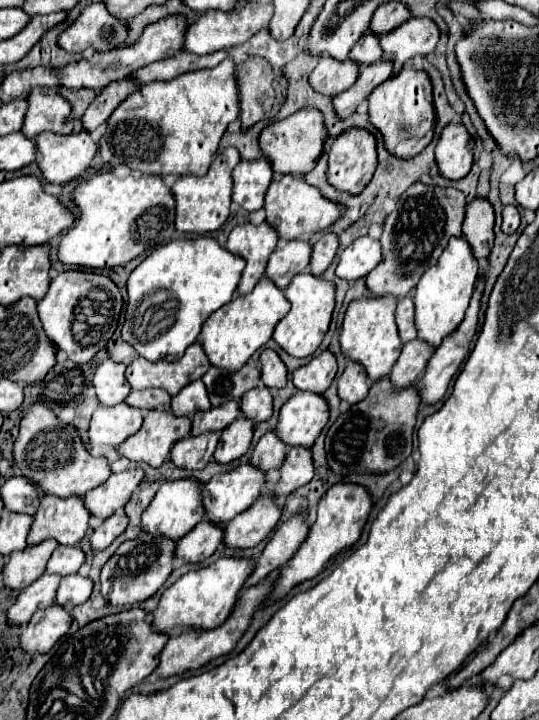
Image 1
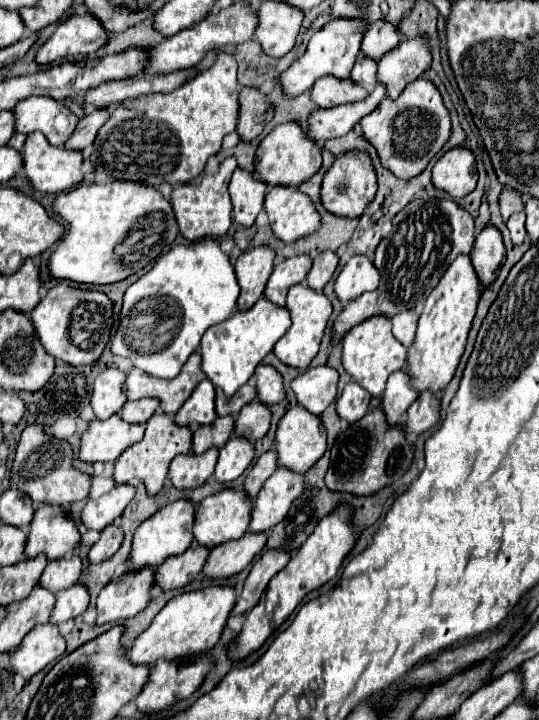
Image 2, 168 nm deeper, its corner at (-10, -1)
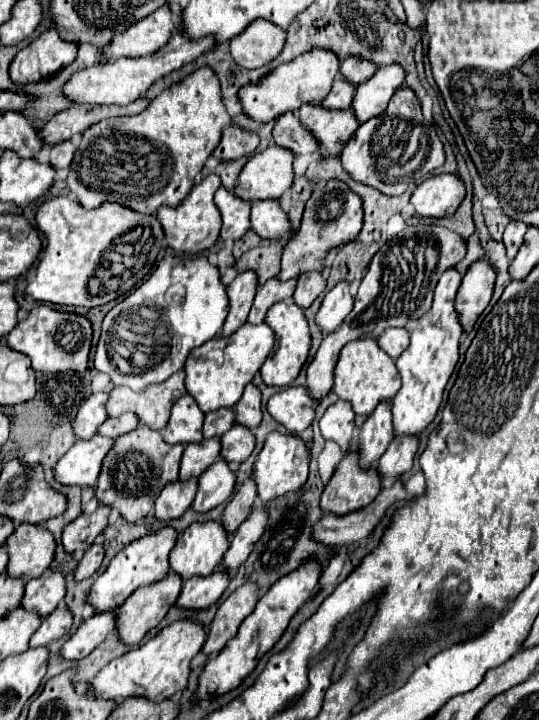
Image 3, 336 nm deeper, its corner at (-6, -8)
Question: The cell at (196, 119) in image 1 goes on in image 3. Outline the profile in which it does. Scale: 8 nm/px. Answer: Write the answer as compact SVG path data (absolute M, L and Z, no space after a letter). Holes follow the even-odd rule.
M203 67L201 71L185 77L181 83L175 83L161 91L143 113L135 117L103 119L101 123L91 125L87 131L83 131L81 143L71 161L69 175L65 177L65 185L75 195L75 201L79 201L85 209L99 207L105 201L131 207L133 211L139 211L143 215L153 215L161 205L177 207L189 195L197 173L203 169L203 163L219 145L221 129L229 123L231 117L221 103L219 81L211 69Z

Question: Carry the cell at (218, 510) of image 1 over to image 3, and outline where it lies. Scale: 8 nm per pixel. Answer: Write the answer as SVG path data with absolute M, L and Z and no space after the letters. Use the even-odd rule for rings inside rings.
M193 523L183 531L183 535L177 537L177 543L169 555L171 571L179 573L183 581L195 575L207 577L221 563L227 547L229 537L219 523Z

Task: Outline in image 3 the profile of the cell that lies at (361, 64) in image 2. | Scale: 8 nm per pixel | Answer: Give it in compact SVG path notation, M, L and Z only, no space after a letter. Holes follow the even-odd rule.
M341 75L335 77L335 83L331 85L329 95L323 99L321 107L325 109L349 109L353 99L353 85L341 79Z

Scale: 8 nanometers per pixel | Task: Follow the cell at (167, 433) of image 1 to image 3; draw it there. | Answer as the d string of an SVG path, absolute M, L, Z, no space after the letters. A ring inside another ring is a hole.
M139 425L129 435L117 437L111 451L107 453L107 459L103 459L95 487L97 501L101 505L117 509L127 523L139 523L147 519L159 491L177 479L181 455L183 445L167 445L159 431L153 431L145 425ZM133 455L137 457L137 463L133 463Z

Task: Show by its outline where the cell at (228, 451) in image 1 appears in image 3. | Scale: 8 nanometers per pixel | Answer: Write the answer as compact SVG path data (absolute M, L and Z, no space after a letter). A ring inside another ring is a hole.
M217 459L201 477L197 495L193 501L193 509L199 513L207 513L229 499L235 485L235 473L223 459Z

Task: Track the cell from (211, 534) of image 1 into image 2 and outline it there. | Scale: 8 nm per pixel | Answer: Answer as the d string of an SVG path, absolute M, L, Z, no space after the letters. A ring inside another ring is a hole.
M195 546L187 548L187 552L179 556L169 556L159 568L155 568L155 584L159 584L165 590L189 584L201 574L207 556L209 556L207 548Z

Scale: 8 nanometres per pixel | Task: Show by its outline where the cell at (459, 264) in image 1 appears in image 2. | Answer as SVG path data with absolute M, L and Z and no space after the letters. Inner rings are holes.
M457 256L457 260L451 262L439 284L429 294L419 318L415 342L407 352L407 370L413 376L413 384L419 392L431 388L435 394L439 394L453 378L459 358L465 350L467 334L471 330L479 298L479 276L475 276L475 270L471 268L471 258Z

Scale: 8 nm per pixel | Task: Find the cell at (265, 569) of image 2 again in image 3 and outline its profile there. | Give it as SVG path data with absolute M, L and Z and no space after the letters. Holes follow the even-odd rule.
M245 583L219 605L215 619L207 631L207 643L203 645L205 655L219 653L227 645L227 641L237 633L243 619L255 609L257 591L259 589L255 587L255 583Z

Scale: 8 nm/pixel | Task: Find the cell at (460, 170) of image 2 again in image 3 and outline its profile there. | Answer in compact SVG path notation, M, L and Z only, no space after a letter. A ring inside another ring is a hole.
M435 175L425 179L411 195L417 217L451 217L465 197L465 185L457 175Z

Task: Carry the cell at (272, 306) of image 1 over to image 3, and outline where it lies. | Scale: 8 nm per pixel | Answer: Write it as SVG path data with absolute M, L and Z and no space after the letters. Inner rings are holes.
M245 323L239 331L235 331L235 335L227 339L211 339L209 343L193 349L185 363L187 393L197 401L203 413L217 411L221 407L229 407L229 409L235 407L235 403L243 395L245 385L251 383L255 373L261 369L273 345L275 345L275 335L265 323L261 325Z

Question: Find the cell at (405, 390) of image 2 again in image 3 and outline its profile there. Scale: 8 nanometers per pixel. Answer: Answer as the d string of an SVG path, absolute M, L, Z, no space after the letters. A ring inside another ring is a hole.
M383 401L373 411L373 415L367 417L367 421L361 427L359 445L357 445L359 467L371 469L381 459L381 455L385 453L391 439L393 439L391 409L389 409L389 403Z

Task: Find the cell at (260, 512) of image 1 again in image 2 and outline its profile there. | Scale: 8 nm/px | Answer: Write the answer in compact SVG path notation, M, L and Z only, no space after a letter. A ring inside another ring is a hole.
M245 532L239 540L229 540L227 544L219 544L213 548L207 564L203 568L203 576L209 578L231 578L241 572L255 554L259 554L267 544L267 532Z

